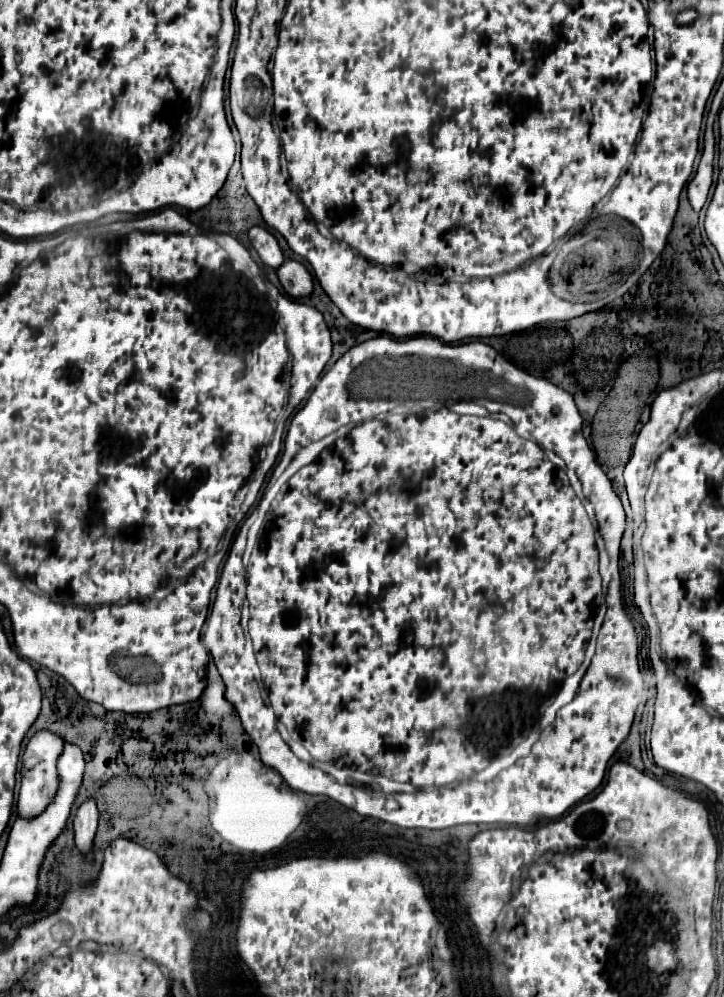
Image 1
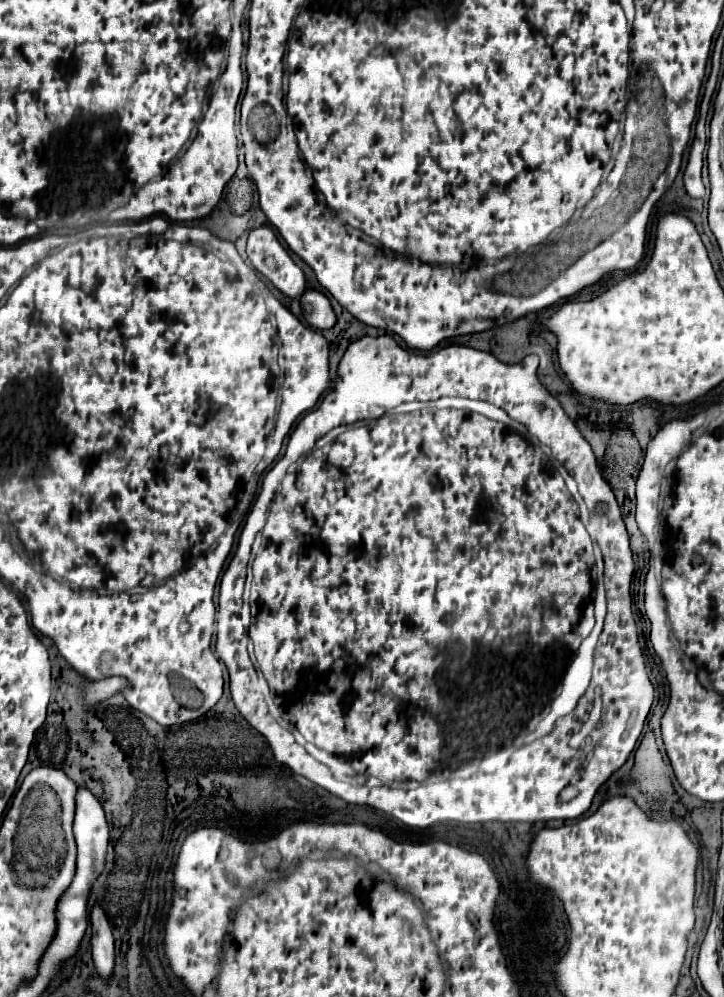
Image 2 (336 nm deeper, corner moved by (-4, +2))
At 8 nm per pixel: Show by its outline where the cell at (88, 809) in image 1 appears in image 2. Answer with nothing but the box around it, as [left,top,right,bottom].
[91,905,115,979]

